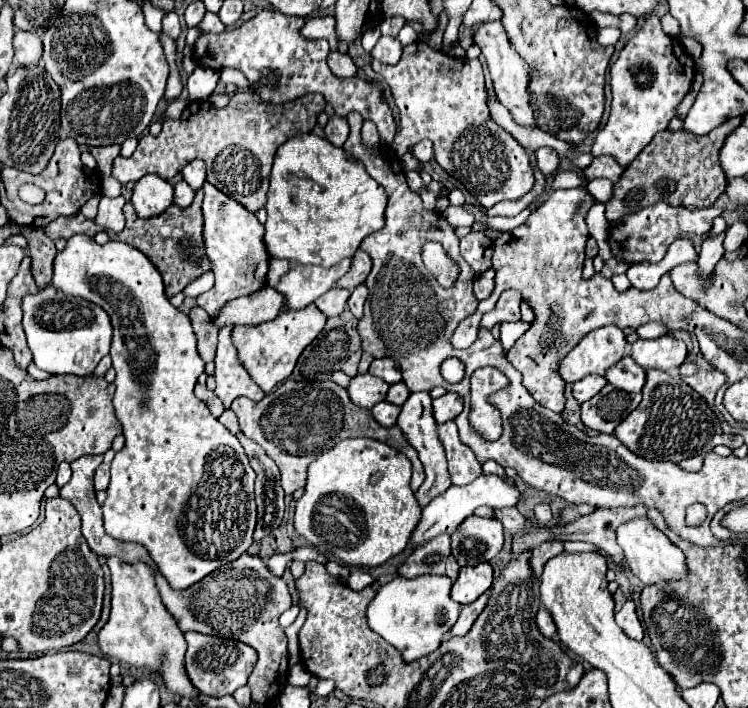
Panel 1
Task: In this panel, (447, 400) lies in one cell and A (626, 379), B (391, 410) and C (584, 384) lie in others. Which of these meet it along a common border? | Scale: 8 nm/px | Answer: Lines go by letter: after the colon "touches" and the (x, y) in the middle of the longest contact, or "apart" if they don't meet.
A: apart
B: apart
C: apart

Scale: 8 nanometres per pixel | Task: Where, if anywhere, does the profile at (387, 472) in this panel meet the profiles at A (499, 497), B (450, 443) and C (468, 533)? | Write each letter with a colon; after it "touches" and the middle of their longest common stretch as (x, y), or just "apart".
A: touches (416, 525)
B: apart
C: apart

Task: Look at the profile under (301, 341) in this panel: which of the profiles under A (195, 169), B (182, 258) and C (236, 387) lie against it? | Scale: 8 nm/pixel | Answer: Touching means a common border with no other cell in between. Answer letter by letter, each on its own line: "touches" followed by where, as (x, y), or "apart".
A: apart
B: apart
C: touches (243, 365)

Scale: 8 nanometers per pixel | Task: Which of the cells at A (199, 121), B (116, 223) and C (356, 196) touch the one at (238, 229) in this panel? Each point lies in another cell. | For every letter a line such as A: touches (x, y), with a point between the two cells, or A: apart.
A: touches (230, 197)
B: apart
C: touches (264, 241)

